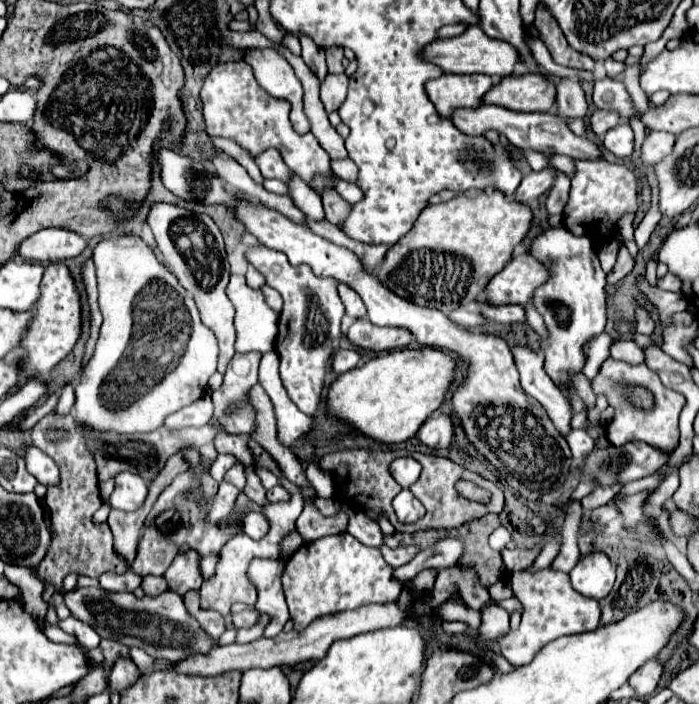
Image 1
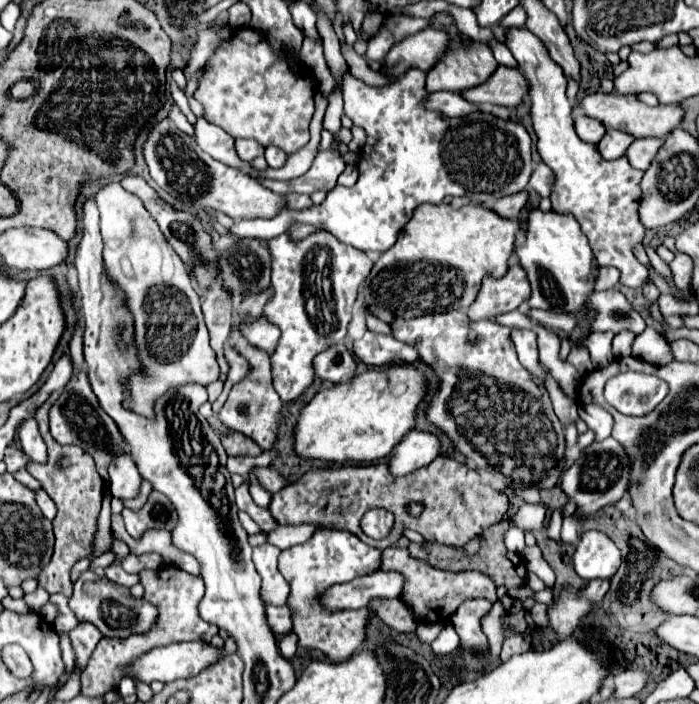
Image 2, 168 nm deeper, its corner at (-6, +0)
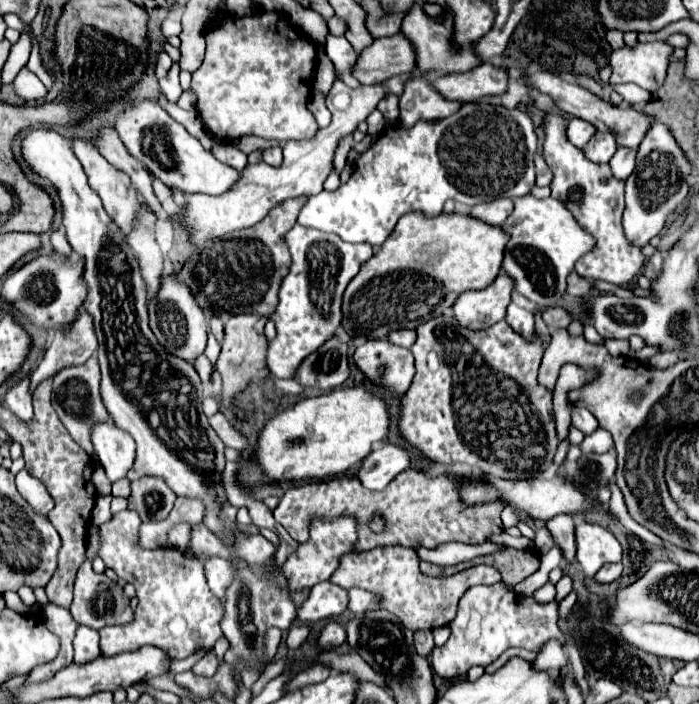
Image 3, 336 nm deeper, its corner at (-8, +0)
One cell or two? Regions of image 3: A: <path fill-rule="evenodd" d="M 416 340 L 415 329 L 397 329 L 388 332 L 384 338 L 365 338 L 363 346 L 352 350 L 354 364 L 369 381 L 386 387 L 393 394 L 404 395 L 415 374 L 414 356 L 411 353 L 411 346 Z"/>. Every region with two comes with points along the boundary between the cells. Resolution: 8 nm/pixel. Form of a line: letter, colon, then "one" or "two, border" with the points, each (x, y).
A: two, border (385, 339), (397, 345), (409, 349)

